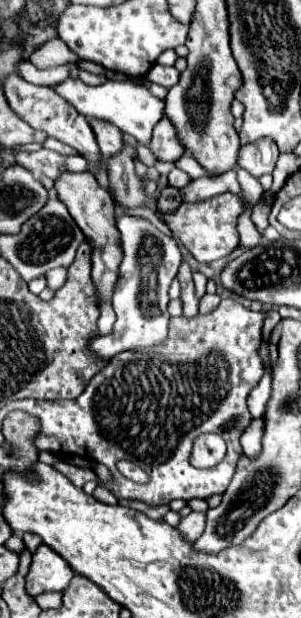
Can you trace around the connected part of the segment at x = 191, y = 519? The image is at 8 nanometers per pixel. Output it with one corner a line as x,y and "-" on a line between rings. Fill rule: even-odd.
192,511
188,517
184,517
178,525
178,531
184,533
186,539
190,541
196,541
202,533
204,533
204,527
206,527
206,513
200,513
200,511

